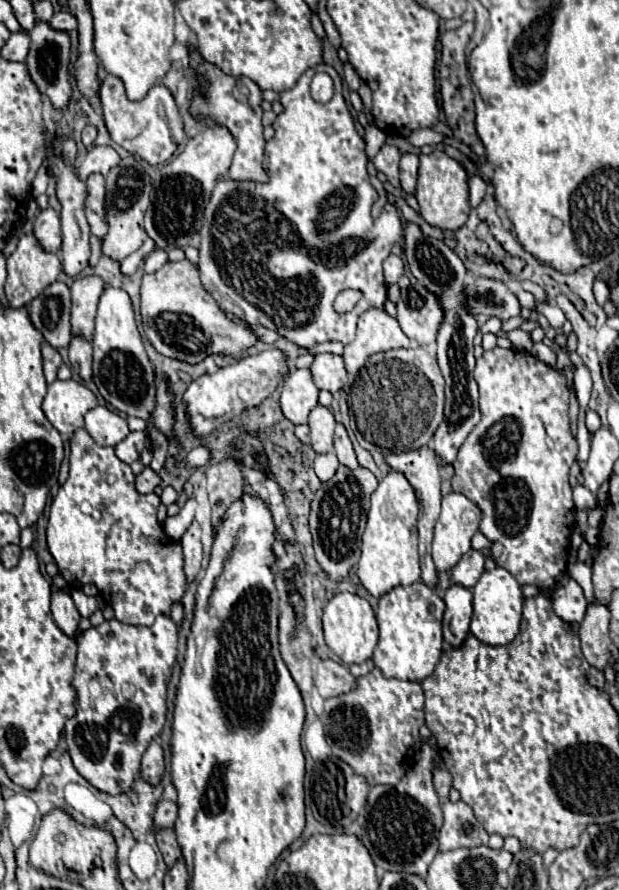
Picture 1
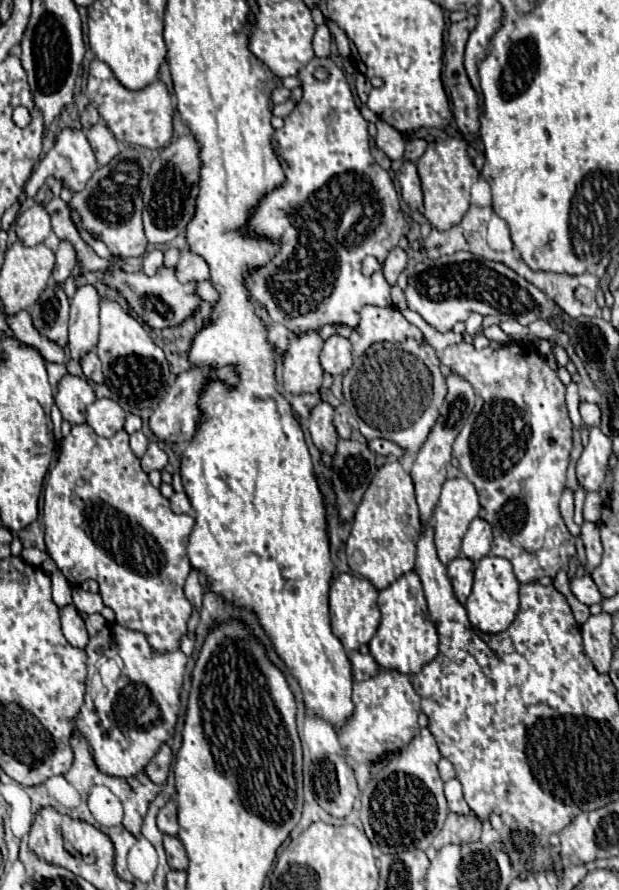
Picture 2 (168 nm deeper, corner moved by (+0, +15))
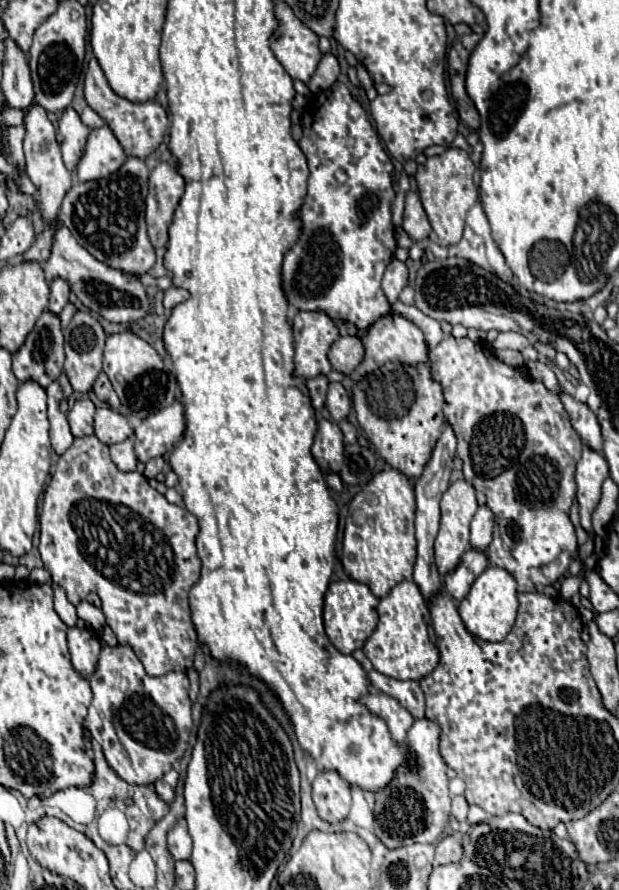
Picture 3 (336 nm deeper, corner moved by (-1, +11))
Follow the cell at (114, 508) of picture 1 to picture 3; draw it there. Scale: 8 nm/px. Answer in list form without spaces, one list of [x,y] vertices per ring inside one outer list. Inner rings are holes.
[[[84,436],[84,438],[76,438],[74,444],[70,446],[70,450],[66,450],[60,456],[60,460],[56,464],[56,472],[50,478],[50,484],[44,492],[42,514],[40,514],[40,546],[38,548],[40,548],[40,558],[44,562],[44,568],[50,572],[54,584],[58,584],[66,590],[66,598],[76,606],[82,600],[86,600],[86,596],[90,592],[96,592],[102,600],[102,612],[106,616],[106,624],[114,630],[118,642],[130,646],[136,652],[136,656],[144,664],[144,670],[148,676],[164,676],[168,672],[186,672],[192,666],[196,646],[198,646],[194,626],[190,624],[190,606],[188,606],[188,592],[200,580],[200,566],[202,566],[196,556],[196,548],[194,548],[196,536],[198,536],[198,520],[186,508],[170,504],[158,490],[154,490],[148,484],[148,480],[140,472],[120,472],[116,468],[116,464],[110,460],[108,446],[102,444],[96,436]]]

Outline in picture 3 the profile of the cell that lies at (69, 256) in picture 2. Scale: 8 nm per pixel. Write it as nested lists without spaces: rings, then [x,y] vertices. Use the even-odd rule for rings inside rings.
[[[54,280],[50,284],[50,306],[48,306],[48,312],[60,314],[62,308],[68,304],[68,294],[70,294],[70,286],[66,284],[66,280]]]

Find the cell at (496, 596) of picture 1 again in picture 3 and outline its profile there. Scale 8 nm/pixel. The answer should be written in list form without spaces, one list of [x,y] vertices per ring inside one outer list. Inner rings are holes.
[[[498,566],[486,568],[476,578],[468,596],[458,604],[458,612],[460,612],[460,618],[466,626],[466,630],[486,642],[500,642],[508,636],[508,632],[512,630],[514,620],[516,620],[516,610],[518,610],[516,580],[504,568],[498,568]]]

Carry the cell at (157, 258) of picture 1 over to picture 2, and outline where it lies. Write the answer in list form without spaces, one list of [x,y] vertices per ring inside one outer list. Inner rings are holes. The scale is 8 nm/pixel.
[[[155,248],[155,250],[145,254],[145,258],[143,258],[143,272],[147,276],[153,276],[161,264],[163,264],[163,252],[159,248]]]

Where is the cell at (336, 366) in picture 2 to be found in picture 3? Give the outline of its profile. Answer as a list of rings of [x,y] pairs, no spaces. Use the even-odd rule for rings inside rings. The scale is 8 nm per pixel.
[[[342,336],[332,344],[328,356],[332,368],[348,376],[364,358],[362,340],[358,336]]]

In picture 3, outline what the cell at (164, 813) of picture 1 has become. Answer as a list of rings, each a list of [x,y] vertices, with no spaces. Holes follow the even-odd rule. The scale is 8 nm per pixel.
[[[184,822],[176,824],[168,832],[168,850],[176,860],[188,860],[192,852],[192,838],[188,834],[188,828]]]

